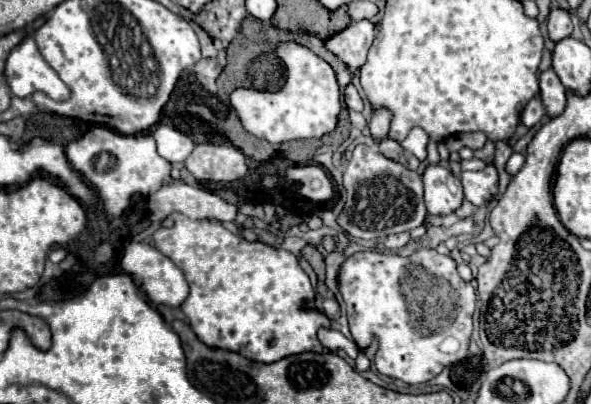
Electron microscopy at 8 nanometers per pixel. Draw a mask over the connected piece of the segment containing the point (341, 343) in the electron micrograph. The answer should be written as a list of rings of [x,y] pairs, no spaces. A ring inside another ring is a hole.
[[[321,327],[319,329],[319,341],[329,349],[329,351],[345,351],[351,359],[355,359],[357,357],[357,353],[359,353],[359,347],[351,341],[351,339],[347,339],[343,333],[339,333],[337,329],[327,329],[327,327]]]

